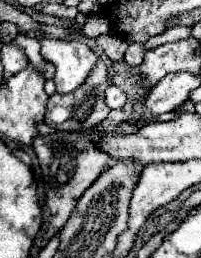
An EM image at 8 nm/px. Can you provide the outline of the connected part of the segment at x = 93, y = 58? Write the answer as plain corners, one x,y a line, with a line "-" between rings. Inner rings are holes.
41,39
41,55
57,69
53,81
59,93
73,93
99,63
99,55
89,45
79,41

